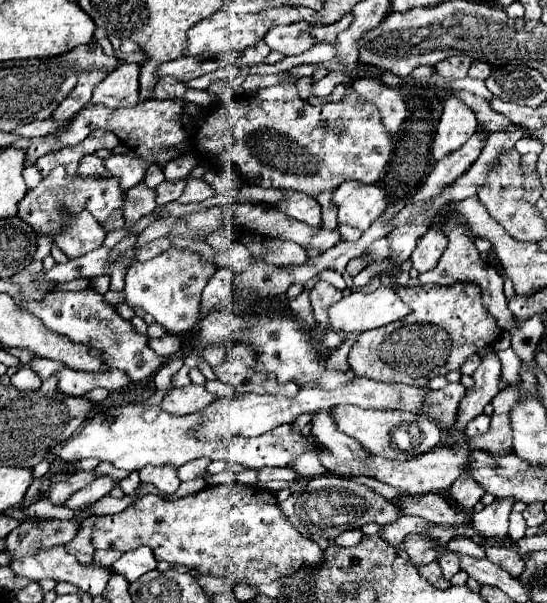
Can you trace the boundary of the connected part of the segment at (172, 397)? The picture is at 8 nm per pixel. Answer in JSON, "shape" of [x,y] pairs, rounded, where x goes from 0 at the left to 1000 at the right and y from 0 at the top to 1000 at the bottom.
{"shape":[[[342,638],[335,645],[313,645],[298,665],[294,665],[294,678],[316,688],[346,688],[346,685],[360,685],[371,682],[378,672],[386,672],[397,658],[389,652],[378,652],[375,642],[367,638]]]}

